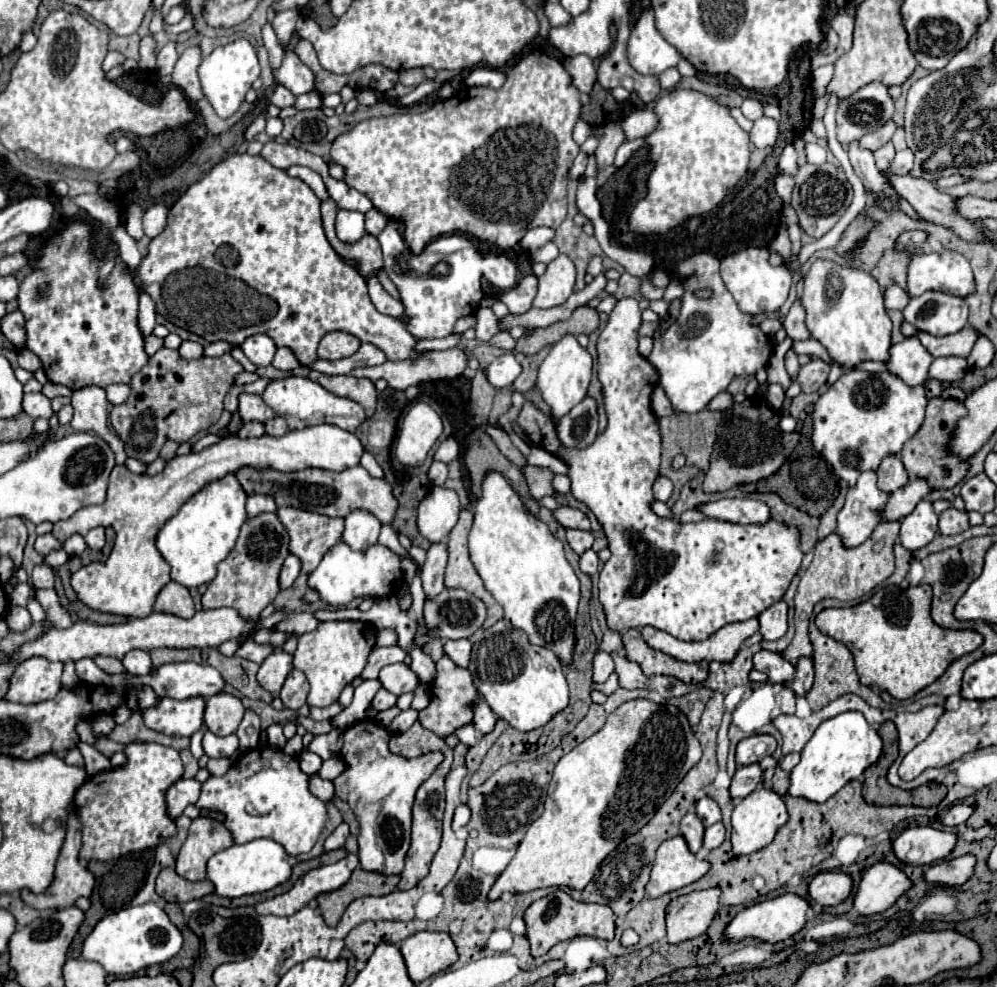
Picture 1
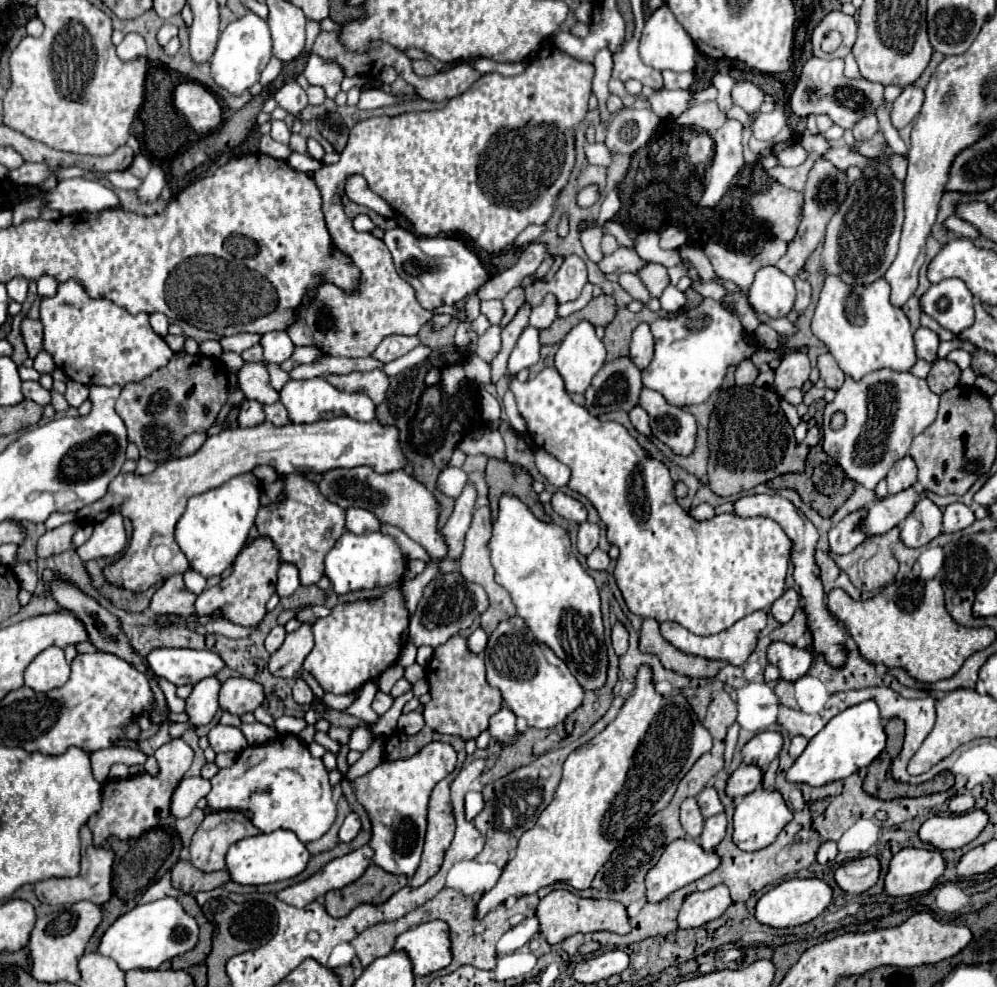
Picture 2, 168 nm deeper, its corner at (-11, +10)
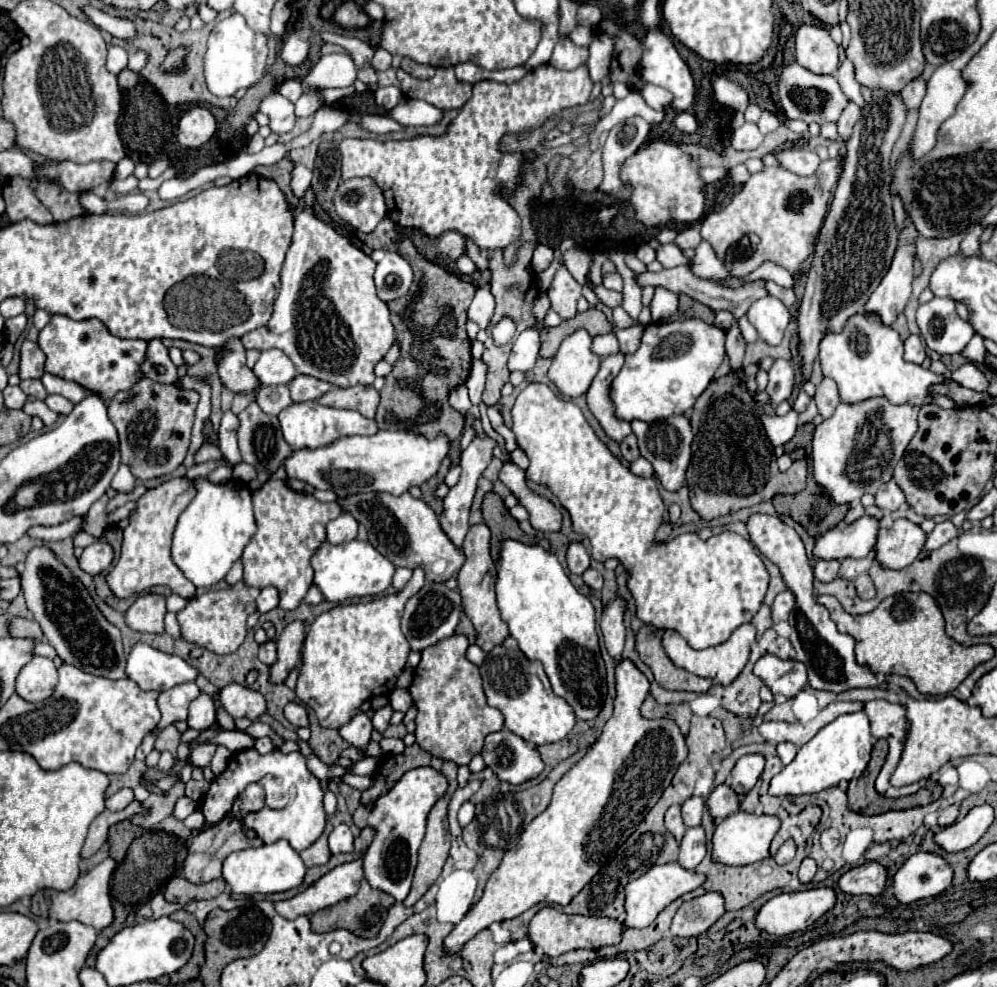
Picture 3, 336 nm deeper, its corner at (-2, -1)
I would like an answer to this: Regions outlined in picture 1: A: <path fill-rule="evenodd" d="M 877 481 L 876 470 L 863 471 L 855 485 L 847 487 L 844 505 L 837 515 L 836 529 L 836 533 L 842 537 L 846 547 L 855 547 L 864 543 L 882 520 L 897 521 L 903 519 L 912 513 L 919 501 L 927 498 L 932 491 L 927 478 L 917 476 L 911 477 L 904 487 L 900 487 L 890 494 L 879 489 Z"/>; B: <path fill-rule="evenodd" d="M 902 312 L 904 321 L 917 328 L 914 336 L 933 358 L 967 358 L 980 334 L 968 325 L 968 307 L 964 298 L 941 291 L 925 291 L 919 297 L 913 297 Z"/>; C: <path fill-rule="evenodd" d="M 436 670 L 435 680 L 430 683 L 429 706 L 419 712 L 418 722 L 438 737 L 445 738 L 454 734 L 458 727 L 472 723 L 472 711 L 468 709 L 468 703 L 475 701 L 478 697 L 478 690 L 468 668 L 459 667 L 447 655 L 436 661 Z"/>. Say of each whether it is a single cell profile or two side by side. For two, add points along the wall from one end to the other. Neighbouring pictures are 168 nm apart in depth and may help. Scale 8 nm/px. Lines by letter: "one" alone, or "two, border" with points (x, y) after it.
A: two, border (889, 494), (880, 513), (881, 520)
B: two, border (967, 324), (956, 332), (946, 335), (935, 335), (922, 330), (918, 331)
C: one

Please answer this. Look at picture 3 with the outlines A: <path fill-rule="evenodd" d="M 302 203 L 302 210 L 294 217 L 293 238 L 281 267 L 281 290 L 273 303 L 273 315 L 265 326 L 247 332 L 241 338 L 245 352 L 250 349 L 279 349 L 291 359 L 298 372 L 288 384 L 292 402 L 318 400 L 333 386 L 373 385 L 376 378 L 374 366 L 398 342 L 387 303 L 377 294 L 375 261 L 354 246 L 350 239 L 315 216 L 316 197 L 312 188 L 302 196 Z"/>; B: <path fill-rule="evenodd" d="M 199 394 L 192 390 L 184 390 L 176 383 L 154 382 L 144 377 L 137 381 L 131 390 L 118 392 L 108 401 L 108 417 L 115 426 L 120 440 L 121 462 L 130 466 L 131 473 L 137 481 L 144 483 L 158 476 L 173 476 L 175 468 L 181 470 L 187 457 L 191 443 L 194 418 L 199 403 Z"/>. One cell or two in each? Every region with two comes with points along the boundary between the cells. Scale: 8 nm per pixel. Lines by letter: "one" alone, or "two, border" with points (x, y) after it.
A: two, border (298, 374), (306, 373), (310, 376), (318, 377), (328, 381), (332, 386)
B: one

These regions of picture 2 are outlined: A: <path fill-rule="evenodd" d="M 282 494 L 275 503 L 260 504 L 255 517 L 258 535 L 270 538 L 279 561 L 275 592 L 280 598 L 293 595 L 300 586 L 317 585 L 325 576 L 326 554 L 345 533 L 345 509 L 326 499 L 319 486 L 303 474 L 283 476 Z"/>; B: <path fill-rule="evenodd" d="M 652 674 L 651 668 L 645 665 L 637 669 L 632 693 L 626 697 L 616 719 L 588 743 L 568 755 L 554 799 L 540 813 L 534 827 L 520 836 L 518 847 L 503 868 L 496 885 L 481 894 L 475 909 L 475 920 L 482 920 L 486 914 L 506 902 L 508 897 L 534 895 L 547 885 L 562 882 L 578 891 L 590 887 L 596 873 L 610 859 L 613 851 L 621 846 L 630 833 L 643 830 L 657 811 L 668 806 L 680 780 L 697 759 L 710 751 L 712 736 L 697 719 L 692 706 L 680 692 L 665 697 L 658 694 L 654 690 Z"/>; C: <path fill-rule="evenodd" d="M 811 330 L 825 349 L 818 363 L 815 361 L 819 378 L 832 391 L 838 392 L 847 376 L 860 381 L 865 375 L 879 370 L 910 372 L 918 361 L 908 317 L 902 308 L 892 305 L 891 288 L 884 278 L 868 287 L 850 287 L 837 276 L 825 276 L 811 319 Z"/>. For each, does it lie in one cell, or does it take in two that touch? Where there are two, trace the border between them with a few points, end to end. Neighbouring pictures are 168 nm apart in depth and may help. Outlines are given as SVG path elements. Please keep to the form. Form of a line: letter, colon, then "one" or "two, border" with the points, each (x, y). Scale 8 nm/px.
A: two, border (281, 564), (289, 562), (297, 570), (301, 585)
B: one
C: two, border (824, 350), (830, 353), (846, 376)

